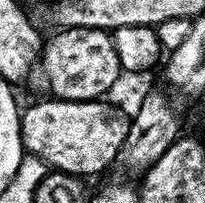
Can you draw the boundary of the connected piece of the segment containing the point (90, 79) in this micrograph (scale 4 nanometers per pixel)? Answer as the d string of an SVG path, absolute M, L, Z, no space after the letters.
M65 27L55 32L52 40L43 44L38 71L48 86L47 94L70 101L103 100L104 95L122 77L122 70L109 32L102 29Z

